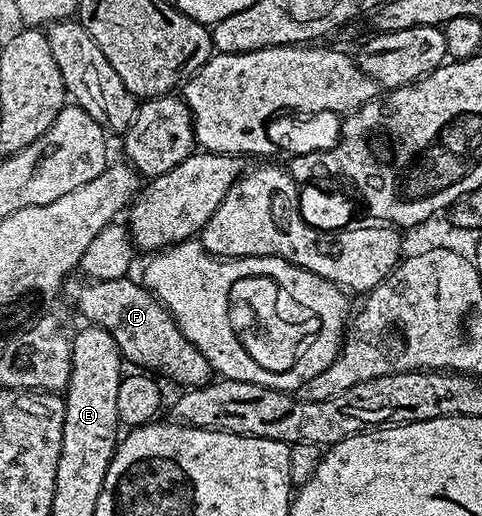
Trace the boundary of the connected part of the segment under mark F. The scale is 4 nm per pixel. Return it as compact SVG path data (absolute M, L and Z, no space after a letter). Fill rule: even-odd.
M70 276L65 279L62 294L76 303L77 310L85 317L84 320L87 323L100 326L114 336L121 357L127 363L130 361L138 365L135 367L146 370L158 370L182 384L181 387L184 388L202 386L207 383L211 379L212 369L205 360L204 354L196 346L190 344L165 307L139 281L134 282L130 279L131 277L125 276L111 278L108 281L95 279L85 283L81 277Z

